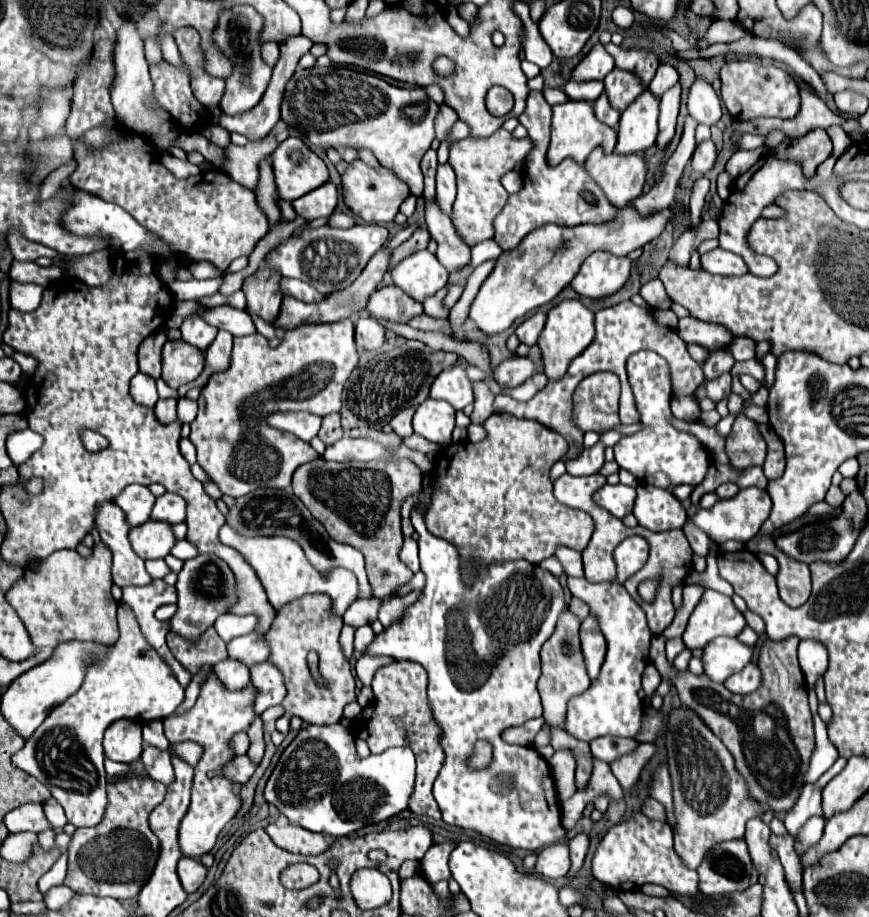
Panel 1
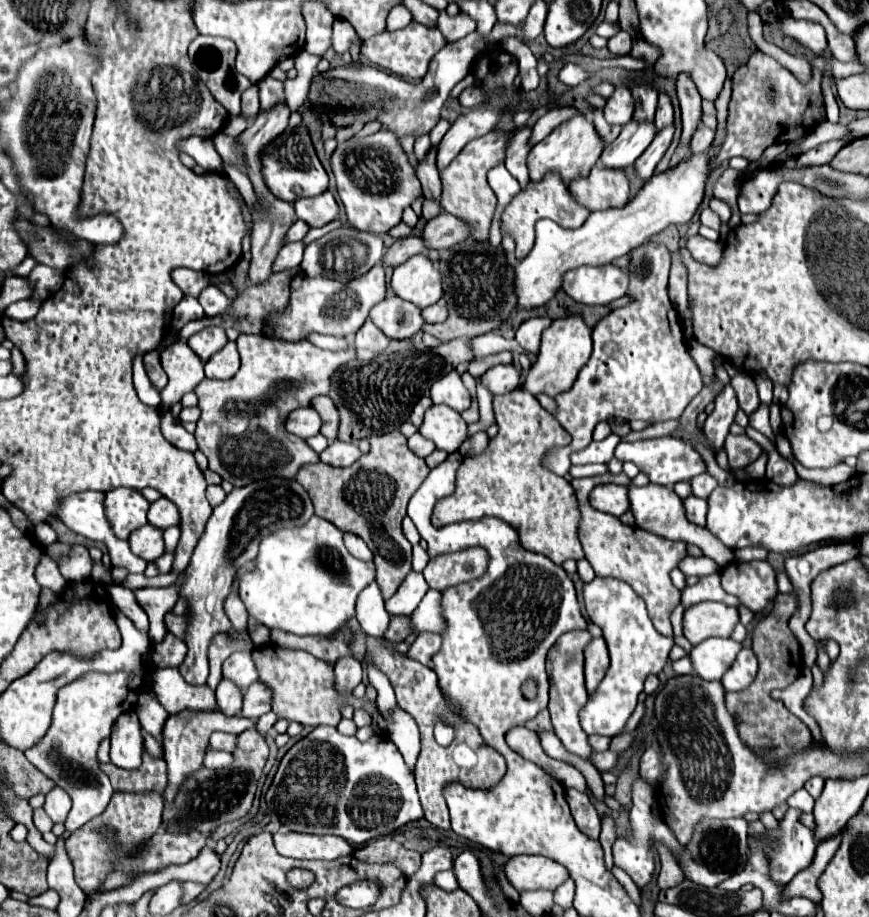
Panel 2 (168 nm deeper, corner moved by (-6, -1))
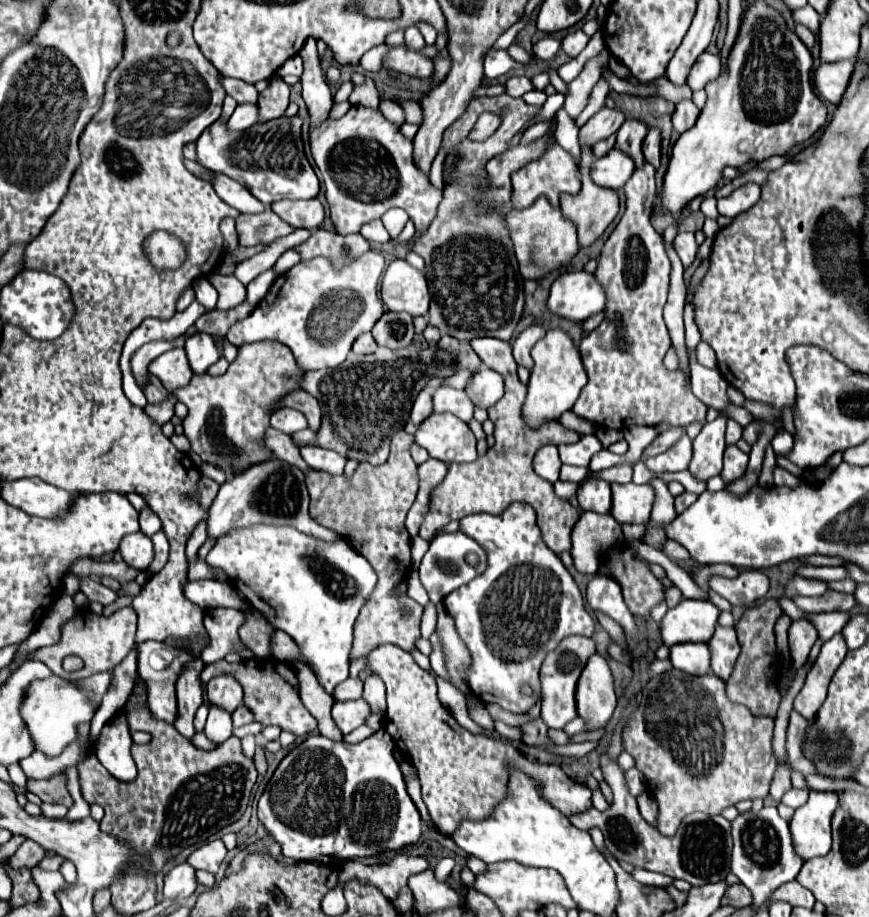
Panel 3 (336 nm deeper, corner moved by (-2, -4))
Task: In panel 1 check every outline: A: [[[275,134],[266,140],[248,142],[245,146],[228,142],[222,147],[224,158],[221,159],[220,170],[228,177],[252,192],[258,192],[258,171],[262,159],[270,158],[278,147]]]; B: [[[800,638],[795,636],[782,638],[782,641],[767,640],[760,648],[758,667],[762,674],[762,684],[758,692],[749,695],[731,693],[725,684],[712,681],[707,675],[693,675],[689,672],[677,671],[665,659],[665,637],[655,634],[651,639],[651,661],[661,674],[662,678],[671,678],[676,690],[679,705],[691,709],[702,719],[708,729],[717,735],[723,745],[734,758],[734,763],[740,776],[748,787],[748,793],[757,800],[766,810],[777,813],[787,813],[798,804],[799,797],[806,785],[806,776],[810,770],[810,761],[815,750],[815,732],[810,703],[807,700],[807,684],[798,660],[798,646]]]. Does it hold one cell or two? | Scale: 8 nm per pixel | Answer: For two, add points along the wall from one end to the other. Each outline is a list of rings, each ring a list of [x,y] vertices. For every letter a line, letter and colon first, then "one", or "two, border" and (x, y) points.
A: one
B: one

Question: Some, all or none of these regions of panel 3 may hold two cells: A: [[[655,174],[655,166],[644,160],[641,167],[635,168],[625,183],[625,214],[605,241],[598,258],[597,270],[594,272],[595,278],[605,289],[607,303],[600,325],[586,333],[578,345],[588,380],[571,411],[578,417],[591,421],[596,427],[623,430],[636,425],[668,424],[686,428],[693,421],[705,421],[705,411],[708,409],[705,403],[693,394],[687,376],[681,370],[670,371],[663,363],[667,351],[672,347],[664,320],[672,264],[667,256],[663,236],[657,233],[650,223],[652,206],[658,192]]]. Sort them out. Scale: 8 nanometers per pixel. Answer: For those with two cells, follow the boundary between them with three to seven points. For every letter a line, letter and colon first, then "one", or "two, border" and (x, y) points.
A: one

